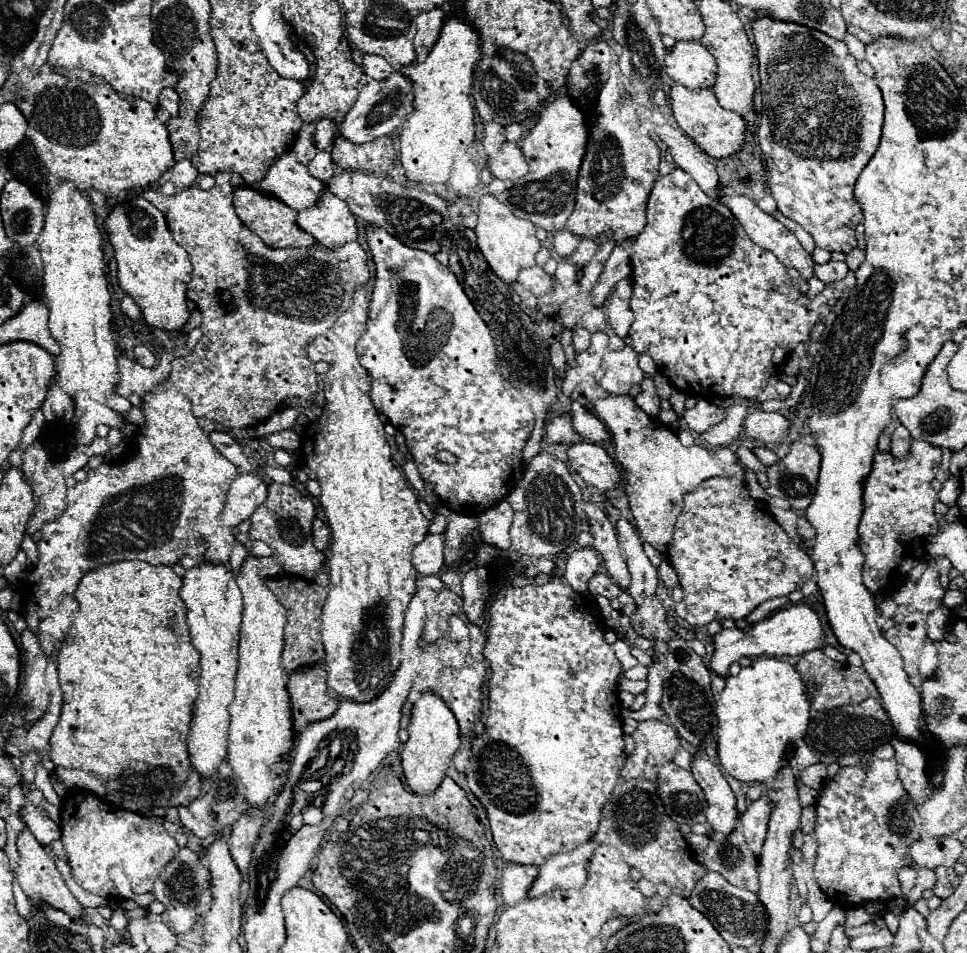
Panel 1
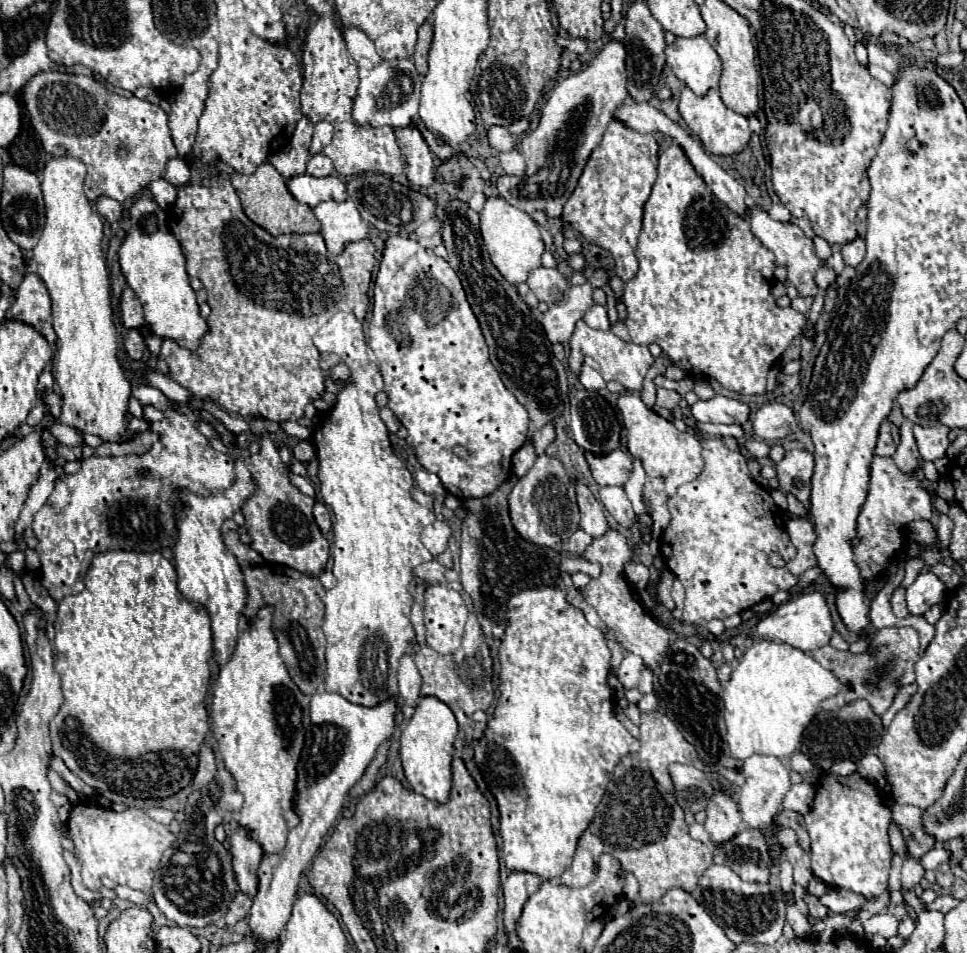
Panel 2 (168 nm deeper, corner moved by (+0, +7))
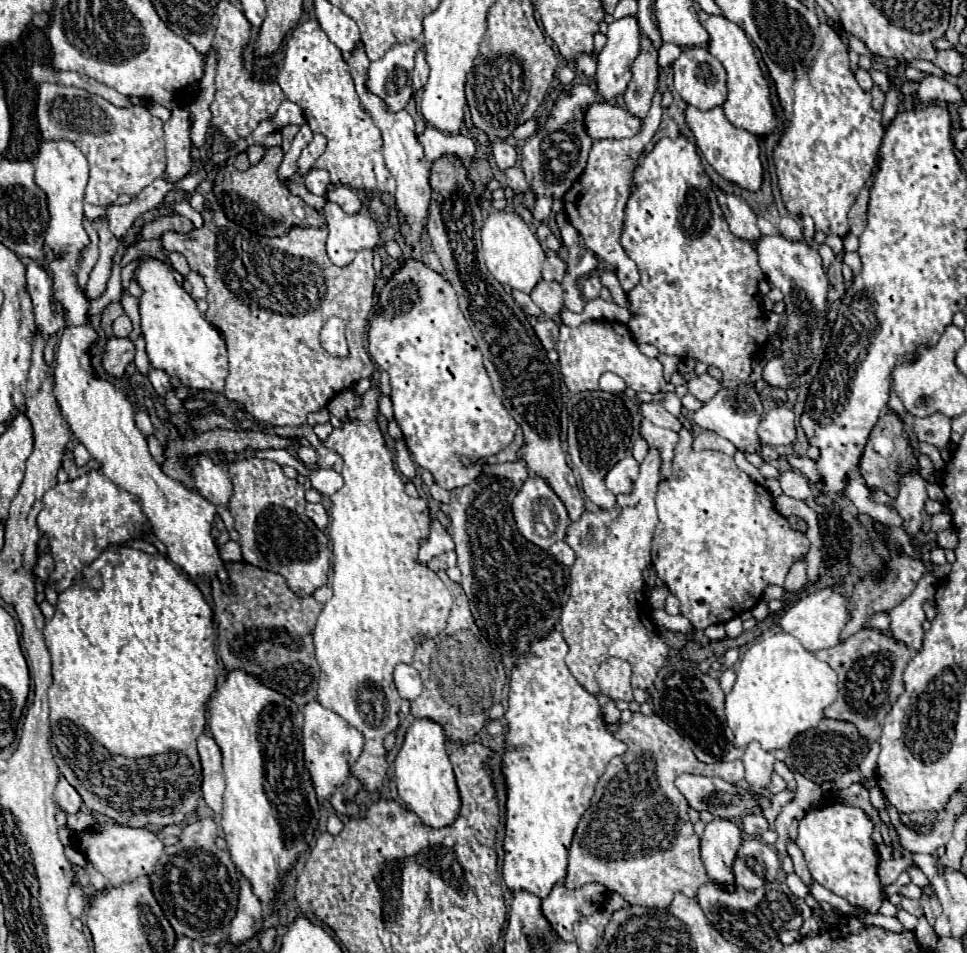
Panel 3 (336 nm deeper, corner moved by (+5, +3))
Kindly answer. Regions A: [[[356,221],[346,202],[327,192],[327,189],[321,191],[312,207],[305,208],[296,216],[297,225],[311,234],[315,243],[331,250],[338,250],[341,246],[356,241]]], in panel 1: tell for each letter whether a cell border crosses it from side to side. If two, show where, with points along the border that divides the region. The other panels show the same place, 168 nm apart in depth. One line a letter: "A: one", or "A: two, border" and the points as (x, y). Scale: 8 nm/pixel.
A: one

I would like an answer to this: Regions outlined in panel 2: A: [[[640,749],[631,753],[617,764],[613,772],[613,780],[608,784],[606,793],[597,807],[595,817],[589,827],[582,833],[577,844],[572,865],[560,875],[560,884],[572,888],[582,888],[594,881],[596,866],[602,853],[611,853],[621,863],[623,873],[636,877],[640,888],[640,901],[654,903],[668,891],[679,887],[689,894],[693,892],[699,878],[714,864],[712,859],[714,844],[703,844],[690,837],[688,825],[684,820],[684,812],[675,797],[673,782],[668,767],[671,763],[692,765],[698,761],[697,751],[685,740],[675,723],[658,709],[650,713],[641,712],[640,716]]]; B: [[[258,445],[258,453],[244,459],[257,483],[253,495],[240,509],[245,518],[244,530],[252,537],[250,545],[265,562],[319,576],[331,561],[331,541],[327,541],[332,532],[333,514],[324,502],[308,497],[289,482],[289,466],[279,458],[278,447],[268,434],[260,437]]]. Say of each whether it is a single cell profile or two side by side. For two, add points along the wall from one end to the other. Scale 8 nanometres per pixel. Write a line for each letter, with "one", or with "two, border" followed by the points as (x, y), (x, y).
A: one
B: two, border (317, 499), (312, 506), (312, 516), (319, 530), (328, 537)

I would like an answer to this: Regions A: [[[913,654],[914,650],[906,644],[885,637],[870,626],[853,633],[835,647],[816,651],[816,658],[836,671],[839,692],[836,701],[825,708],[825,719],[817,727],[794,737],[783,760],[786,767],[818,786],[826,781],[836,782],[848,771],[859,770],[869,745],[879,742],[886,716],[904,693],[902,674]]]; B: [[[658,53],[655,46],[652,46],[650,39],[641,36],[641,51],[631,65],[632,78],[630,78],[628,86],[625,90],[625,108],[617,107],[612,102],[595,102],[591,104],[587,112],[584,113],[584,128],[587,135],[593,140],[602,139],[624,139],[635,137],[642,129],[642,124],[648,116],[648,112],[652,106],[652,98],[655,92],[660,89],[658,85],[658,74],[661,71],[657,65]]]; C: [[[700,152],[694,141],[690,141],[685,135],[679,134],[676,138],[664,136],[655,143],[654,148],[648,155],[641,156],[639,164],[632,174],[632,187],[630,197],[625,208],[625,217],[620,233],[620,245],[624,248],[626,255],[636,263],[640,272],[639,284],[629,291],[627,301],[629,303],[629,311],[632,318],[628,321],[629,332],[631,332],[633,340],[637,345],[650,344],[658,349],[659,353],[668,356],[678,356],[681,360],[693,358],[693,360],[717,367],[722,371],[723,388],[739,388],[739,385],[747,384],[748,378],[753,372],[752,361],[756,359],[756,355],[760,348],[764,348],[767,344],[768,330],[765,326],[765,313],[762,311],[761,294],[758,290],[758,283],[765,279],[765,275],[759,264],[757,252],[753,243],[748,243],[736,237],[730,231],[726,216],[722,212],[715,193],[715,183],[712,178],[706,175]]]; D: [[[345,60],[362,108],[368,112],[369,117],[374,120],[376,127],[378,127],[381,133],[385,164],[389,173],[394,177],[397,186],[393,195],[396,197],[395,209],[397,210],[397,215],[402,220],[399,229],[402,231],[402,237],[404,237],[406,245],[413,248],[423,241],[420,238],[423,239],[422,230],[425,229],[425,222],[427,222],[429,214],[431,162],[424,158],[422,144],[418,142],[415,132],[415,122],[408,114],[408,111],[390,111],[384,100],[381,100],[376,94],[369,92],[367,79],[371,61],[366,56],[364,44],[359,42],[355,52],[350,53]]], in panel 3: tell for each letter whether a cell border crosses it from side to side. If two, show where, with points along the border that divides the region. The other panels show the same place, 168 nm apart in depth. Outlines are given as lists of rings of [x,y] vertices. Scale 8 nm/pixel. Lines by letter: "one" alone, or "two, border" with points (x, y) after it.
A: two, border (825, 718), (835, 718), (851, 722), (868, 746)
B: two, border (624, 108), (634, 116), (643, 123)
C: one
D: one

